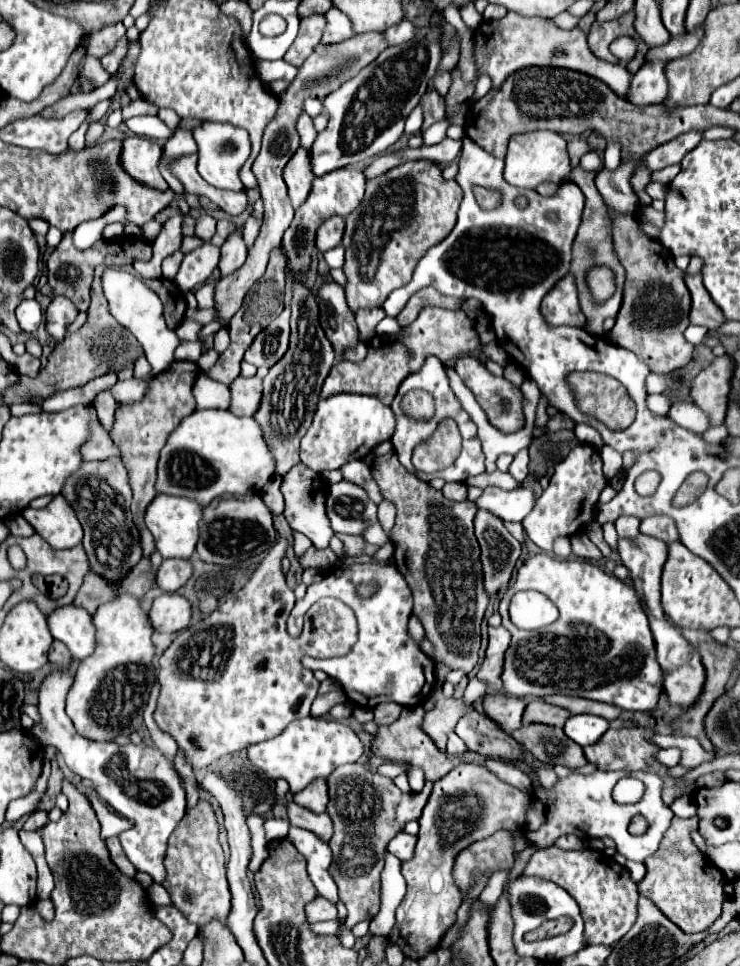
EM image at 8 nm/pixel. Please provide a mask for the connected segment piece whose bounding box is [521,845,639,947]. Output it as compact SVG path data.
M549 847L549 849L541 849L535 851L527 863L527 867L523 869L521 875L537 875L541 879L549 879L553 883L557 883L559 887L563 887L579 905L581 909L581 917L585 921L585 943L587 945L613 945L617 943L635 923L637 919L637 885L631 881L629 871L619 865L613 857L607 857L603 851L595 851L595 849L583 849L583 851L563 851L559 847Z

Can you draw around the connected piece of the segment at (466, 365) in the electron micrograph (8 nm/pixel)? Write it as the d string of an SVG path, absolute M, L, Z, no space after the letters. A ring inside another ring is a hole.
M463 355L463 357L457 359L455 371L463 379L465 387L475 395L477 403L481 405L481 409L485 411L489 423L495 429L499 429L501 433L515 433L515 431L519 431L519 429L525 427L525 415L523 415L525 397L523 397L523 393L521 393L519 387L515 387L505 377L495 377L491 371L487 371L487 367L479 359L469 357L469 355Z

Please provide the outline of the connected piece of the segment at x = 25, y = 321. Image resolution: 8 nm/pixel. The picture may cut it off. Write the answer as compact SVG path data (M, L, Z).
M25 299L21 301L21 305L17 307L17 321L19 321L19 327L25 331L25 333L33 333L37 331L39 323L43 321L43 313L41 313L41 307L35 299Z

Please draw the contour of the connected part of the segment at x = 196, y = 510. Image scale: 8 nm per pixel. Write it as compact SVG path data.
M157 495L145 513L147 529L151 531L155 539L157 551L163 555L163 559L189 559L195 551L195 541L199 537L197 523L201 519L203 507L197 501L191 501L187 497L171 497L171 495Z

